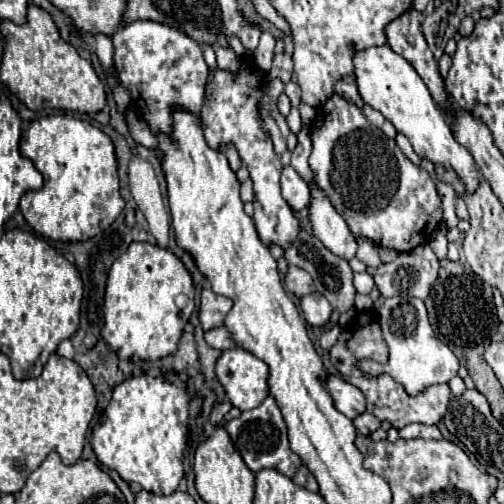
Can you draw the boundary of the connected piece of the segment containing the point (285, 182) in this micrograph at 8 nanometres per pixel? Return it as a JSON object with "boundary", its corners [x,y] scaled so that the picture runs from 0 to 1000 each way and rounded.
{"boundary":[[[567,329],[560,337],[556,369],[560,369],[560,393],[571,401],[571,409],[583,421],[591,421],[615,405],[615,373],[607,369],[607,361],[599,361],[599,353],[591,349],[591,341],[579,329]]]}

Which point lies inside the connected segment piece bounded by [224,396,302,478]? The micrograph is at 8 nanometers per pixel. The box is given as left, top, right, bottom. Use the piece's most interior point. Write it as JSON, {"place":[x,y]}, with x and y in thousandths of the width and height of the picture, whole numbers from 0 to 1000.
{"place":[516,863]}

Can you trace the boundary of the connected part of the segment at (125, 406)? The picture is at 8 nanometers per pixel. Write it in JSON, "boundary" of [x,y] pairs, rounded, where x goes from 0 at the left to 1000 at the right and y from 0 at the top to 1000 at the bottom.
{"boundary":[[[345,738],[345,754],[325,746],[337,742],[317,742],[310,750],[282,742],[238,758],[222,778],[198,845],[183,853],[179,873],[206,925],[230,933],[254,960],[270,956],[306,980],[341,980],[353,968],[353,956],[365,944],[361,905],[377,837],[377,774],[353,758],[357,750]]]}

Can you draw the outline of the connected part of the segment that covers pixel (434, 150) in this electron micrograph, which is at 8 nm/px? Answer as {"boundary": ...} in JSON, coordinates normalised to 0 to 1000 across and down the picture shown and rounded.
{"boundary":[[[770,87],[702,99],[698,123],[718,198],[734,206],[742,218],[750,218],[766,238],[774,238],[786,250],[786,258],[813,278],[829,310],[841,310],[861,325],[901,333],[905,345],[917,353],[925,377],[944,377],[952,361],[952,341],[944,337],[940,313],[901,274],[881,226],[869,218],[865,202],[857,198],[841,159],[829,151],[821,131],[802,111],[786,107]]]}

